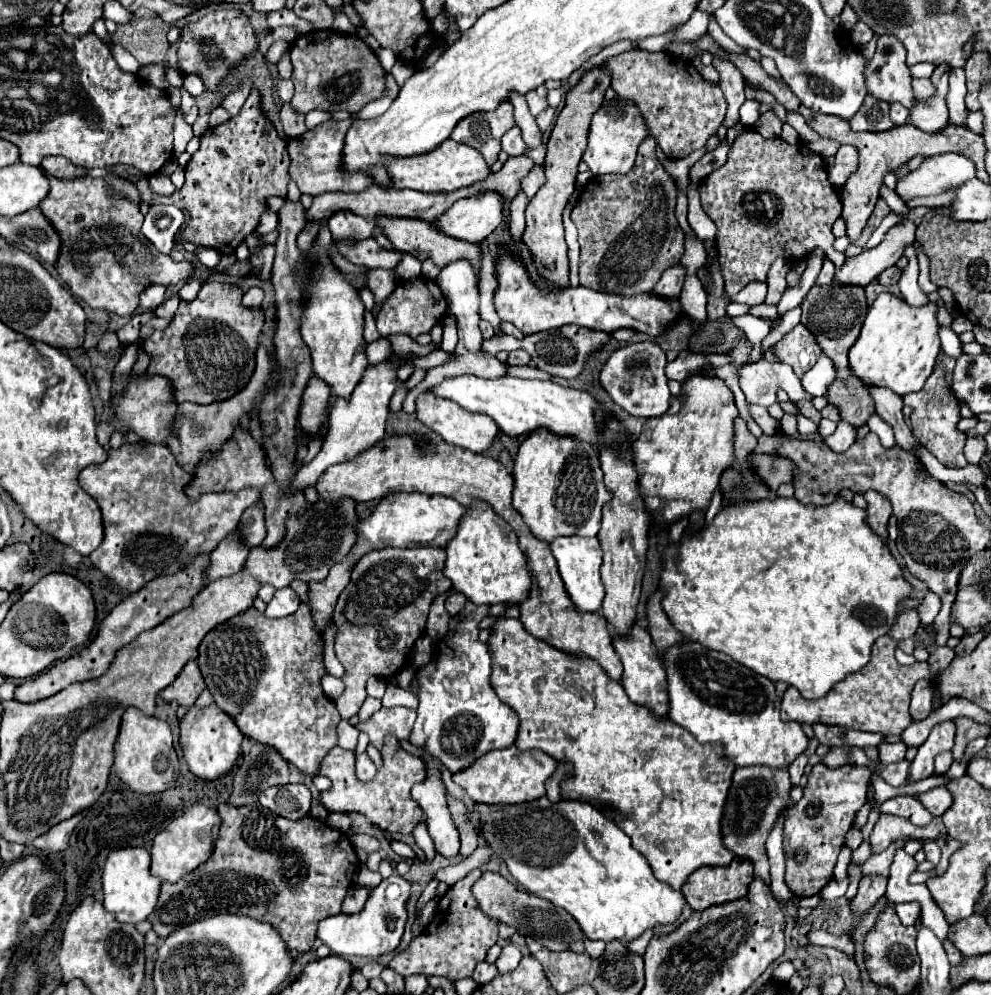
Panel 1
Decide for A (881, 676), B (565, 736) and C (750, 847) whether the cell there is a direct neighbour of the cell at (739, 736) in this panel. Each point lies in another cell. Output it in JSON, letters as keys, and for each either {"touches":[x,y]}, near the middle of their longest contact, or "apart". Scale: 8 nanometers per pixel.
{"A":{"touches":[786,721]},"B":{"touches":[703,742]},"C":{"touches":[761,766]}}

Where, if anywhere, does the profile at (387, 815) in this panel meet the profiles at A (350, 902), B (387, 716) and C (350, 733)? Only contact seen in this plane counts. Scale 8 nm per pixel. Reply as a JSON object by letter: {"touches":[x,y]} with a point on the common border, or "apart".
{"A":"apart","B":{"touches":[385,735]},"C":{"touches":[345,749]}}

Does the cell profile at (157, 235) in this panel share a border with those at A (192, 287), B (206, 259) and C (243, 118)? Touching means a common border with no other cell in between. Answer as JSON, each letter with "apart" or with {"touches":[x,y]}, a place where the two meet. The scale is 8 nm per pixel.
{"A":"apart","B":"apart","C":{"touches":[167,204]}}

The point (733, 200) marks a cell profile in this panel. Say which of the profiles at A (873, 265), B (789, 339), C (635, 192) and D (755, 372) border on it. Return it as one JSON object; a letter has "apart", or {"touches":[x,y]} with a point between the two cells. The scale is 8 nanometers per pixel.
{"A":{"touches":[842,264]},"B":"apart","C":"apart","D":"apart"}

